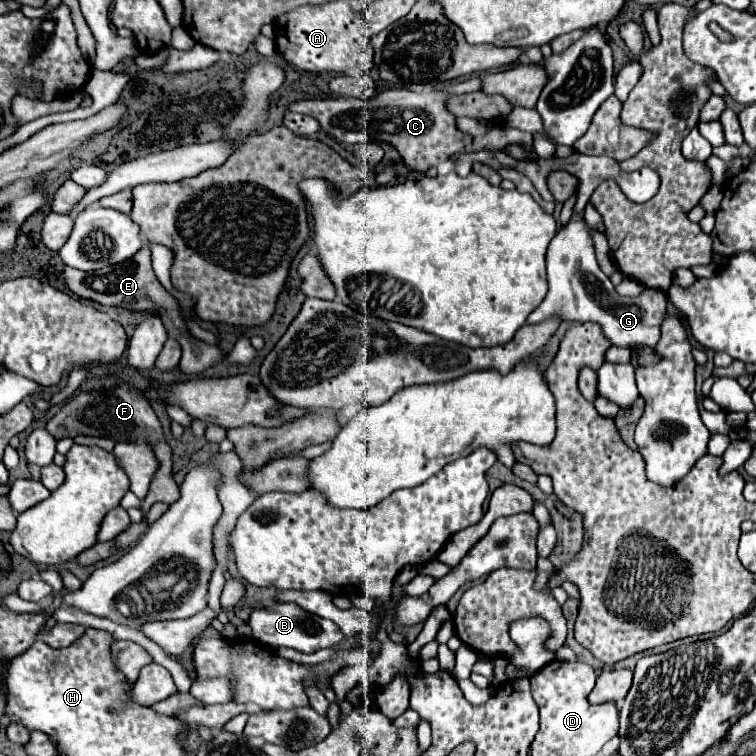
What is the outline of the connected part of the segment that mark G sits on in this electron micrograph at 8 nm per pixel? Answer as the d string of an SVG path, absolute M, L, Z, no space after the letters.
M574 213L570 217L570 221L560 227L560 231L554 235L554 239L548 245L548 253L546 253L546 267L548 267L548 283L550 283L550 291L546 295L546 299L538 305L538 309L534 309L530 313L530 323L542 323L546 319L558 317L560 321L578 321L578 323L598 323L604 337L616 345L616 347L630 347L634 343L640 345L648 345L654 347L658 343L658 327L662 317L666 315L666 295L658 293L654 289L644 289L644 293L640 297L622 297L616 293L616 287L612 285L612 281L608 279L608 275L604 275L598 267L596 261L596 253L594 253L594 241L590 235L590 229L584 223L584 213Z

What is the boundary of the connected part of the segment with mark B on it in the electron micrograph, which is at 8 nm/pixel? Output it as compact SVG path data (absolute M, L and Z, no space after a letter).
M274 603L268 609L252 609L248 623L252 627L254 639L260 641L262 645L272 647L272 649L292 647L292 649L302 651L302 653L316 653L320 649L334 647L344 639L342 631L332 621L322 619L322 617L314 617L312 613L306 613L304 609L290 605L290 603Z

